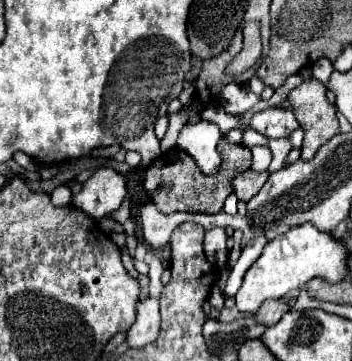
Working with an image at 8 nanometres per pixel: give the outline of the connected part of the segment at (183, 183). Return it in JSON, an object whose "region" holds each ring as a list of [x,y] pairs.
{"region":[[[226,139],[220,141],[220,153],[222,153],[222,169],[216,175],[202,175],[196,167],[196,161],[192,161],[192,157],[188,157],[188,153],[184,153],[184,161],[176,155],[176,153],[164,153],[160,155],[152,167],[146,171],[144,177],[144,187],[150,193],[154,205],[162,211],[162,213],[174,213],[174,211],[196,211],[196,213],[220,213],[224,199],[234,191],[232,189],[232,179],[234,175],[250,169],[250,149],[244,145],[234,145]]]}

